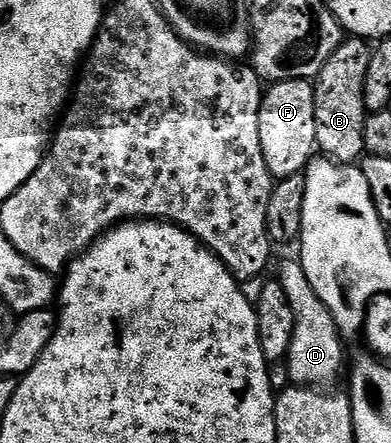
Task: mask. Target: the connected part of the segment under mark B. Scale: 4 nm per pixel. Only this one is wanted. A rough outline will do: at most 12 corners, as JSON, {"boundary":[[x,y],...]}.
{"boundary":[[344,39],[315,86],[318,151],[364,155],[372,45]]}

